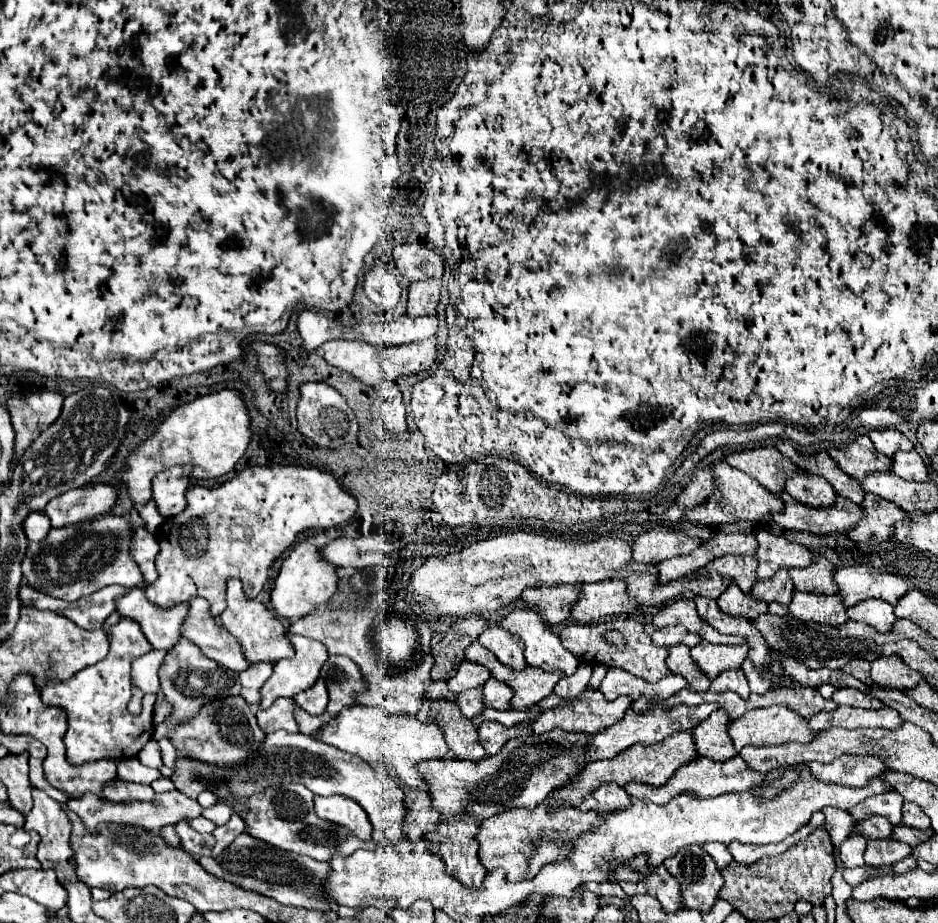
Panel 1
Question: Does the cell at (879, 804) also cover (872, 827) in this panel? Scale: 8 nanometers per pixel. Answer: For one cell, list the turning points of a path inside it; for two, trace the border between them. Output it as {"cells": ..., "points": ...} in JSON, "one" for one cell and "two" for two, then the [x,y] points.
{"cells":"two","points":[[855,820],[859,821],[871,817],[872,815],[881,815],[882,817],[886,817],[886,819],[889,819],[890,823],[892,823],[893,826]]}

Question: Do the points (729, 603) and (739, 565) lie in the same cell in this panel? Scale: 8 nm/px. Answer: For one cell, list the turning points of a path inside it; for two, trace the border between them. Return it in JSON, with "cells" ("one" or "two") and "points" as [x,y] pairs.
{"cells":"two","points":[[731,582],[734,582],[736,583],[736,585],[739,585],[740,589],[743,590],[743,592],[751,592]]}

